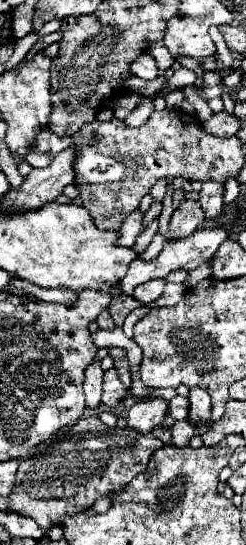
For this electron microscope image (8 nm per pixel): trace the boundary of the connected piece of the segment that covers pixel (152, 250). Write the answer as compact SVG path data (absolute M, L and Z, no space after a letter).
M157 232L155 234L155 238L151 240L151 244L147 246L147 250L145 252L141 252L141 256L139 256L139 260L155 260L155 256L159 256L159 252L163 250L163 246L167 244L167 238L161 234L161 232Z

